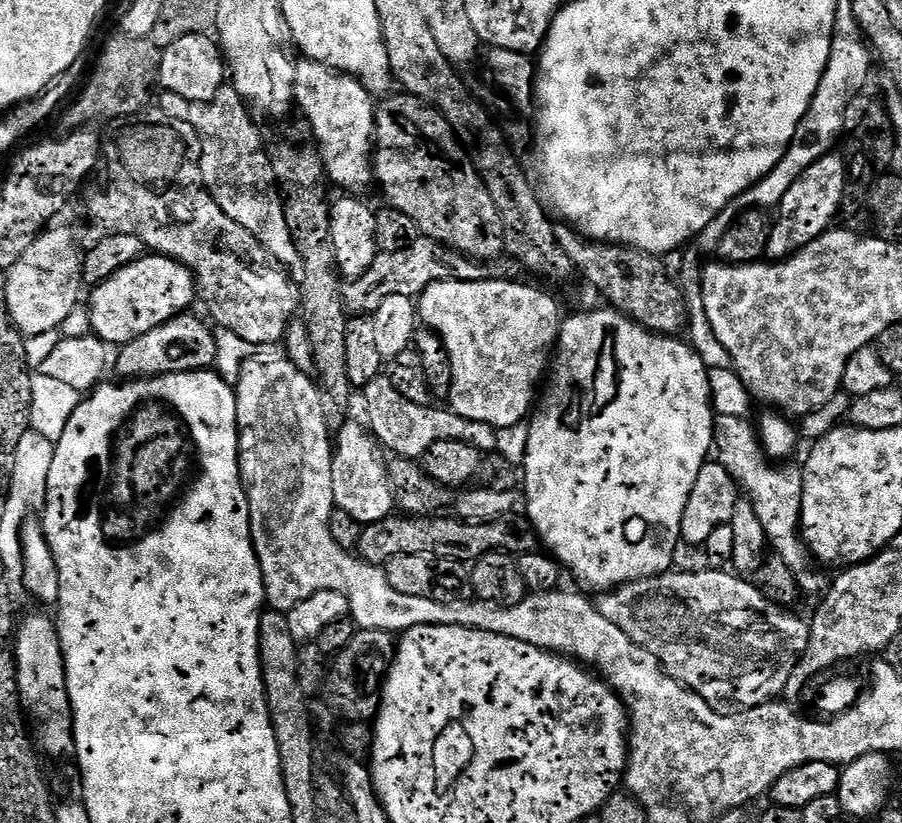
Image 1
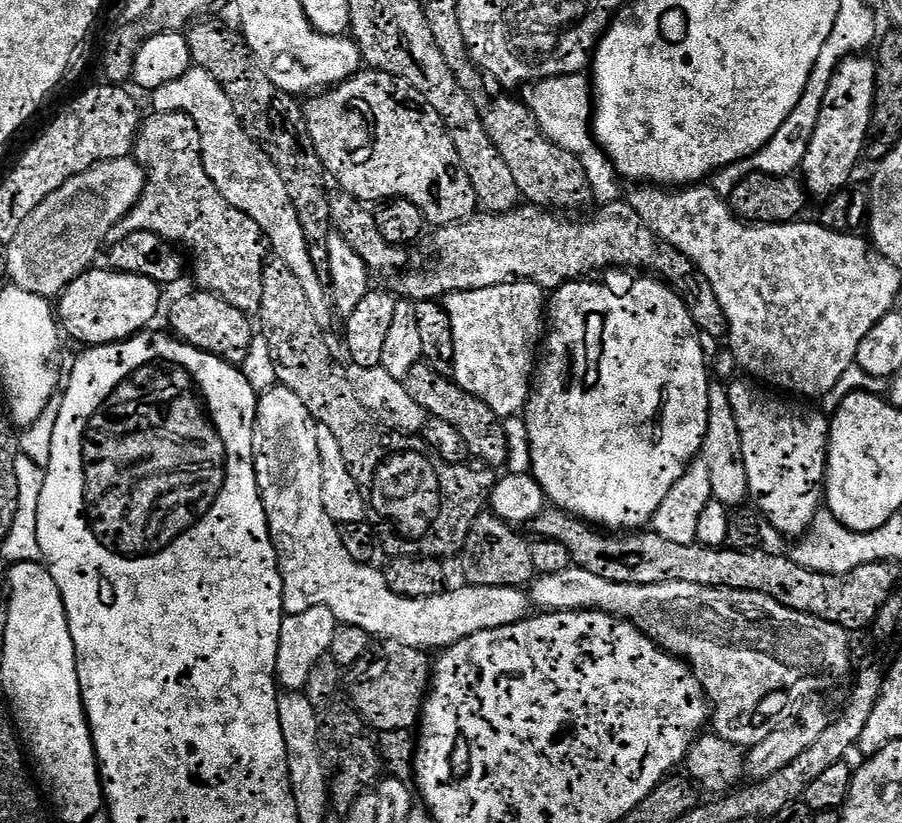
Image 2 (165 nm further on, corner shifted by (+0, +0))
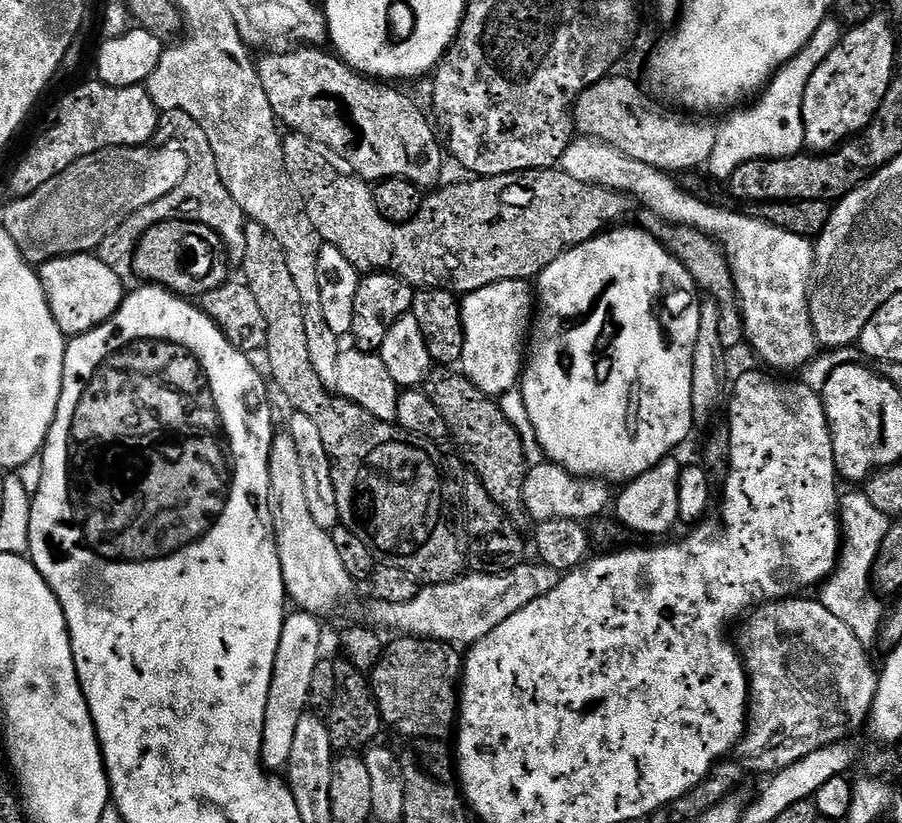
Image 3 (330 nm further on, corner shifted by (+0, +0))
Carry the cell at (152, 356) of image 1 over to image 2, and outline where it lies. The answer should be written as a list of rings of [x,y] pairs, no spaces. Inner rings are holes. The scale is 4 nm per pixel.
[[[195,291],[173,302],[172,309],[168,312],[169,326],[167,325],[171,335],[184,344],[225,360],[228,364],[244,365],[246,354],[250,354],[250,342],[254,335],[253,321],[252,324],[248,321],[251,320],[249,313],[238,310],[238,306],[230,306],[226,298],[217,296],[214,292]]]

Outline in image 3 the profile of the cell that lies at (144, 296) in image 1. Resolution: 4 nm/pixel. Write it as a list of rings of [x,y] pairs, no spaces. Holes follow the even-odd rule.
[[[95,254],[59,256],[39,265],[38,275],[44,287],[50,310],[54,314],[54,322],[58,322],[58,326],[63,330],[65,337],[71,338],[80,336],[83,332],[89,332],[92,328],[97,328],[100,324],[107,322],[119,310],[126,295],[126,287],[124,288],[118,273],[120,272],[115,267],[100,261]]]

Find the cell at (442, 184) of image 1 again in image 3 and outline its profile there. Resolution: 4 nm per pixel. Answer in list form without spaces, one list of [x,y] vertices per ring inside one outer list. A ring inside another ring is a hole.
[[[296,46],[291,50],[269,51],[264,54],[268,56],[258,60],[256,72],[260,75],[262,90],[266,90],[266,98],[270,98],[270,106],[277,121],[285,129],[293,128],[309,136],[312,139],[309,141],[323,146],[329,153],[337,152],[352,167],[349,169],[362,180],[379,182],[389,178],[403,178],[420,185],[421,189],[431,189],[432,176],[440,172],[442,144],[438,136],[436,141],[435,134],[428,129],[428,120],[420,113],[419,106],[406,93],[399,92],[396,89],[399,87],[377,82],[349,68],[331,51],[320,51],[324,50],[316,46]]]

